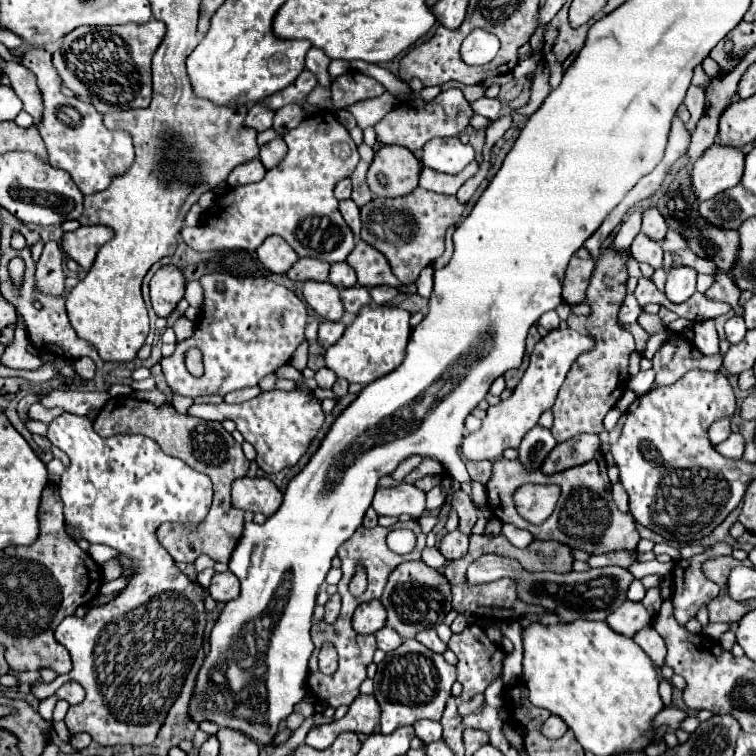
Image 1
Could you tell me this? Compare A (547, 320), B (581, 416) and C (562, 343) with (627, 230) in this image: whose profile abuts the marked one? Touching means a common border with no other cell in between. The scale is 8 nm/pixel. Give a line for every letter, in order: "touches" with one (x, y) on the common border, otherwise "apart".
A: apart
B: touches (619, 249)
C: apart

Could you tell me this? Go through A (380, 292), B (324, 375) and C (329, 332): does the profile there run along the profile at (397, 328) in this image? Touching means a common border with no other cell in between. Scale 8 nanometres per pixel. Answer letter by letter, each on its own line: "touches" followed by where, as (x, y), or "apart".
A: touches (380, 304)
B: touches (332, 370)
C: touches (337, 339)

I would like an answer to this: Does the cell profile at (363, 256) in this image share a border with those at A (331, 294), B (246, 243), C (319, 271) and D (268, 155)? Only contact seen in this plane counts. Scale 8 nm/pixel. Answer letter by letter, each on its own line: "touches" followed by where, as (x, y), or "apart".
A: apart
B: touches (352, 250)
C: apart
D: apart

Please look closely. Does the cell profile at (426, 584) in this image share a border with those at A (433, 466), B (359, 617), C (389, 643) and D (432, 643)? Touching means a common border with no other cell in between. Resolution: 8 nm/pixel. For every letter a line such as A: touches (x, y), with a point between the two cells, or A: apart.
A: apart
B: touches (384, 609)
C: touches (396, 631)
D: touches (422, 630)

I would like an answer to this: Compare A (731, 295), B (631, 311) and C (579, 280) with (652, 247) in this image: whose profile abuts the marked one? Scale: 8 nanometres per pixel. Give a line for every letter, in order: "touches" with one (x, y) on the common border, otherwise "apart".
A: apart
B: apart
C: apart

